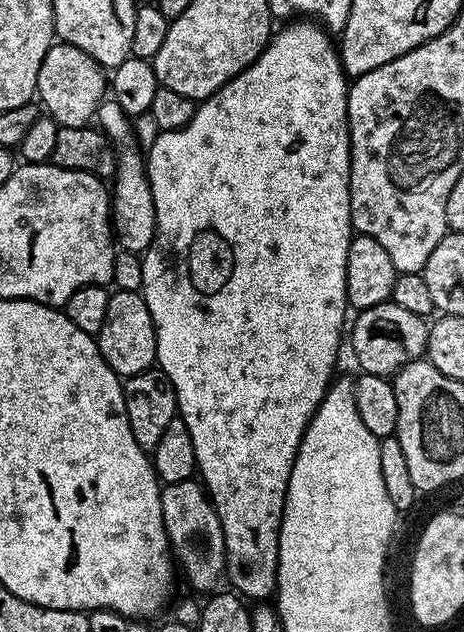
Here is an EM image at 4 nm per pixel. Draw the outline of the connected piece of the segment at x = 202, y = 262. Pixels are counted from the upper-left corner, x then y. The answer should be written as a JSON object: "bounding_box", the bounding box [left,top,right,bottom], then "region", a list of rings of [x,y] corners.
{"bounding_box":[141,18,352,602],"region":[[[298,18],[293,22],[286,22],[281,25],[282,28],[273,33],[270,37],[270,43],[259,56],[240,74],[233,76],[224,86],[220,86],[212,93],[207,100],[201,101],[194,109],[192,122],[180,130],[171,132],[158,132],[155,140],[150,144],[150,153],[145,153],[145,165],[147,180],[150,183],[152,192],[152,202],[155,204],[155,236],[154,241],[146,249],[142,256],[142,269],[144,270],[144,282],[142,283],[141,294],[146,299],[148,310],[152,314],[152,322],[156,330],[156,346],[158,347],[157,367],[169,378],[174,387],[174,393],[178,399],[177,415],[188,426],[188,434],[192,434],[192,450],[196,450],[196,462],[198,463],[196,472],[200,477],[213,505],[216,514],[220,518],[220,526],[224,530],[224,546],[226,547],[226,570],[225,575],[230,576],[233,591],[247,601],[266,602],[266,600],[275,595],[278,582],[278,539],[280,538],[280,526],[282,525],[282,511],[286,505],[286,491],[288,482],[292,474],[294,459],[298,453],[300,442],[304,438],[306,428],[310,425],[310,420],[316,414],[320,402],[326,396],[326,391],[330,388],[335,379],[334,367],[338,364],[338,347],[344,344],[344,325],[347,323],[346,312],[348,305],[346,302],[346,267],[348,266],[348,246],[352,239],[352,225],[350,223],[350,127],[348,126],[348,94],[350,93],[350,84],[344,69],[342,68],[342,57],[339,49],[330,39],[331,33],[323,28],[321,24],[309,19]]]}

